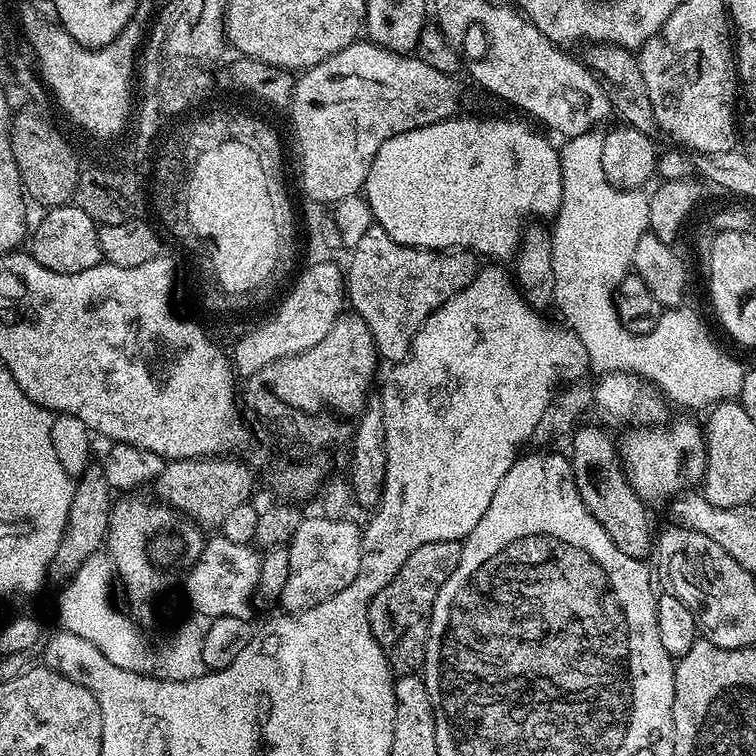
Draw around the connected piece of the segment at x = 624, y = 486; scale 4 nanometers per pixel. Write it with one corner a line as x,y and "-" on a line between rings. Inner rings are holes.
581,423
570,436
570,459
572,473
578,486
578,494
582,494
582,502
586,502
586,510
598,518
598,526
610,534
610,542
622,550
622,554
630,554
630,558
644,560
653,551
652,530
648,526
648,512
645,501
640,499
627,476
620,459
620,453
614,440
611,440
603,427
595,428
592,424

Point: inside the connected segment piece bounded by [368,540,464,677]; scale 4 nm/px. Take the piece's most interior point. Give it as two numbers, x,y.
400,623

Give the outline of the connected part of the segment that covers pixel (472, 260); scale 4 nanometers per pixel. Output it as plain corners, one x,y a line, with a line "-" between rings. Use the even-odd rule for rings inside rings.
373,224
351,249
345,291
351,309
370,327
379,357
400,363
409,355
412,340
426,318
476,277
478,260
467,250
442,253
406,247
-
477,263
477,264
476,264

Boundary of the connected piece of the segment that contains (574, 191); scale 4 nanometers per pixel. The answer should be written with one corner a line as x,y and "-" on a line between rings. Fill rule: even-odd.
589,130
574,138
567,139
560,150
560,173
563,178
562,202
559,204
559,210
554,217
551,233
552,233
552,263
554,267
554,294
553,305
556,310
560,310
564,316
565,325
569,327
573,334
582,342
582,346
586,349
589,371
596,376
614,372
632,372
641,379
647,380
654,385
670,402
671,400
684,408
702,408
706,404
712,406
720,403
721,400
737,399
742,390
743,379
747,372
747,367
734,357
730,356
724,349
720,348
717,342
712,338
707,326
700,318
699,314
688,308
687,305
680,305
678,308
665,309
658,320
658,324
648,334
629,334
629,331
622,326
618,318
615,299
618,283
622,282
622,278
629,275
634,256
634,249
638,246
638,240
649,229
649,202
648,196
639,189
620,189
613,186
606,178
604,169
602,168
602,142
603,135
596,130

